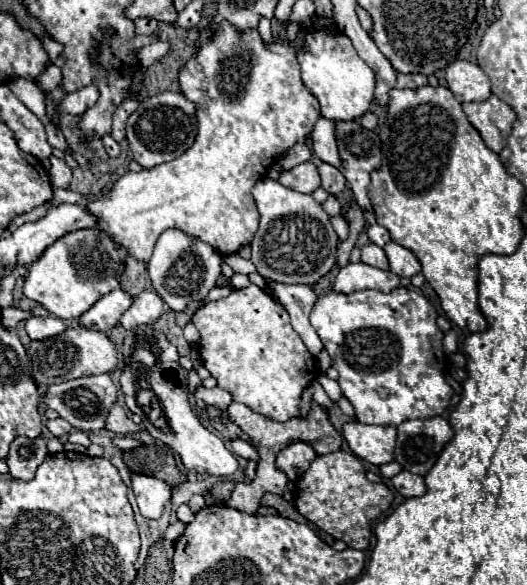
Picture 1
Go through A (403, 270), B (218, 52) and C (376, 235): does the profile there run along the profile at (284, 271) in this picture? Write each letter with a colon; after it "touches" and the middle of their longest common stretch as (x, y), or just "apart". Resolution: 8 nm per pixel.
A: apart
B: touches (256, 208)
C: apart

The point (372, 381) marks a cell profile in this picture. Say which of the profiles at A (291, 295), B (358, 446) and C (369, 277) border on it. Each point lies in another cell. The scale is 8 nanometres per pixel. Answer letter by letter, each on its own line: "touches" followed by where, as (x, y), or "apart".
A: touches (312, 324)
B: touches (375, 424)
C: touches (363, 290)

